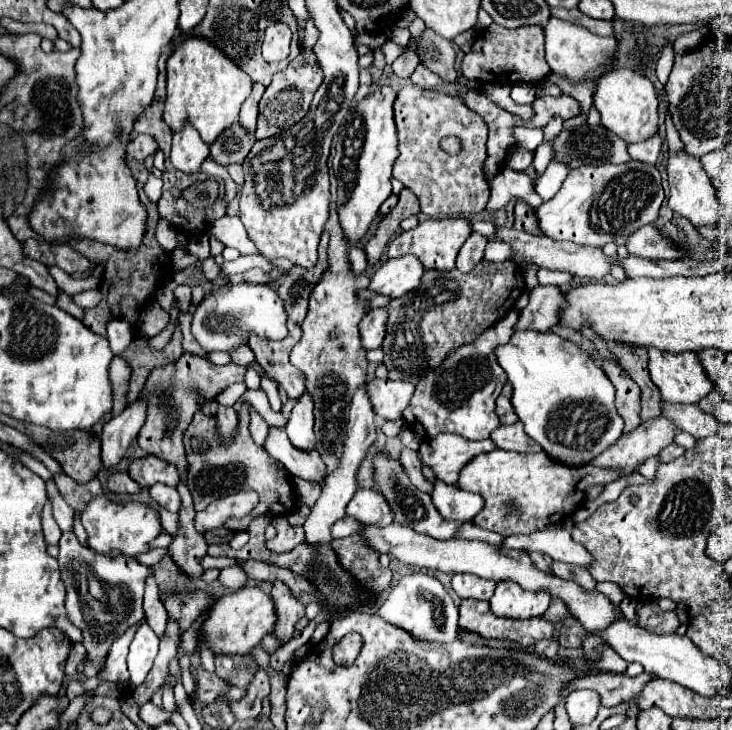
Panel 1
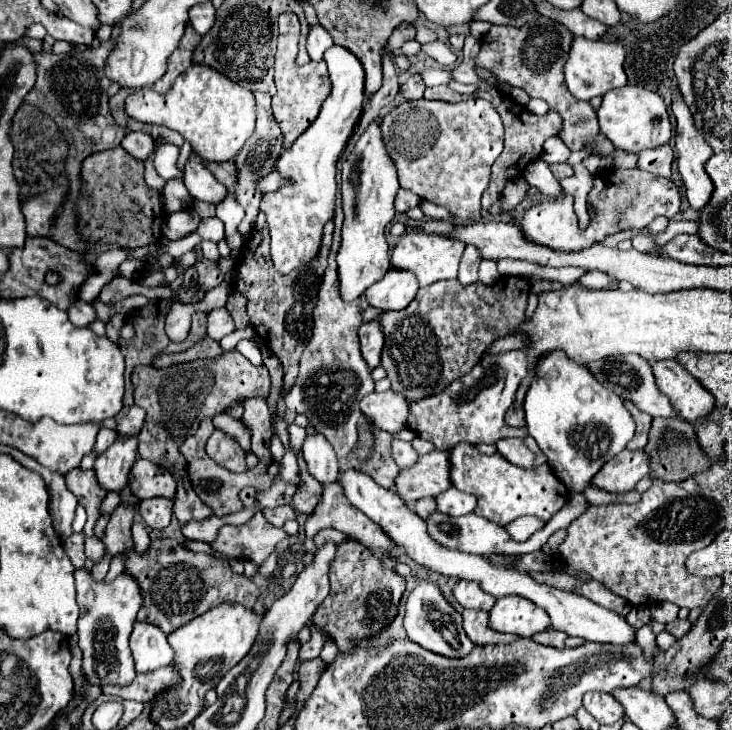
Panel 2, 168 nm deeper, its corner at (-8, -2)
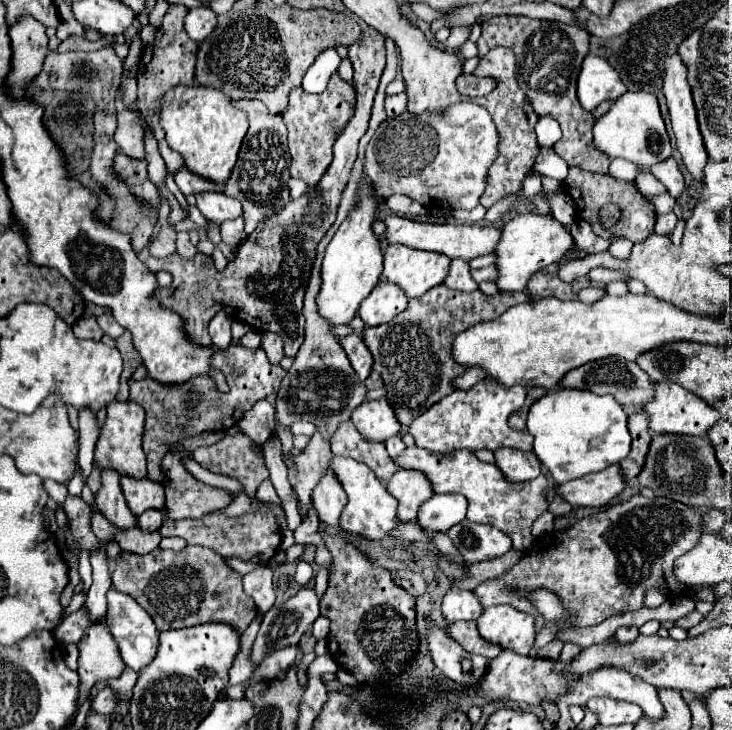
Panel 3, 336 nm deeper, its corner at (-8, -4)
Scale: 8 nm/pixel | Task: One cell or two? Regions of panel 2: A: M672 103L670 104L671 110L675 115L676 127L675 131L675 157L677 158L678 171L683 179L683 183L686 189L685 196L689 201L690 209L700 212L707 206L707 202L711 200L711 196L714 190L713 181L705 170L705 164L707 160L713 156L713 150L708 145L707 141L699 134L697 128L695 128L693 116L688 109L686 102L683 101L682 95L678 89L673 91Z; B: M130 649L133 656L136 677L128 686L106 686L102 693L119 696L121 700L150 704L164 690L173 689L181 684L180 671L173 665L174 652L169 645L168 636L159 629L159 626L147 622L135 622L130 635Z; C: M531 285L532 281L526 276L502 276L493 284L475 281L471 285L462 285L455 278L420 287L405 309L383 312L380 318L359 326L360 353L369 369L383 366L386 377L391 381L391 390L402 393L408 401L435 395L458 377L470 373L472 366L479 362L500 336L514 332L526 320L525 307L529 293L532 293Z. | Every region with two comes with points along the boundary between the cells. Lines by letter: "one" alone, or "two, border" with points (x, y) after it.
A: one
B: two, border (172, 665), (156, 668), (151, 672), (136, 674)
C: two, border (380, 318), (379, 324), (382, 327), (384, 337), (380, 352), (380, 364)

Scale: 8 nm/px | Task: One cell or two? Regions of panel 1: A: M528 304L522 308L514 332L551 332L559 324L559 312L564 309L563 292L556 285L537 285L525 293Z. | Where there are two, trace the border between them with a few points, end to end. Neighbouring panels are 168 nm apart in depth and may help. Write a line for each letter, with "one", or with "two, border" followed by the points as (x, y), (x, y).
A: one

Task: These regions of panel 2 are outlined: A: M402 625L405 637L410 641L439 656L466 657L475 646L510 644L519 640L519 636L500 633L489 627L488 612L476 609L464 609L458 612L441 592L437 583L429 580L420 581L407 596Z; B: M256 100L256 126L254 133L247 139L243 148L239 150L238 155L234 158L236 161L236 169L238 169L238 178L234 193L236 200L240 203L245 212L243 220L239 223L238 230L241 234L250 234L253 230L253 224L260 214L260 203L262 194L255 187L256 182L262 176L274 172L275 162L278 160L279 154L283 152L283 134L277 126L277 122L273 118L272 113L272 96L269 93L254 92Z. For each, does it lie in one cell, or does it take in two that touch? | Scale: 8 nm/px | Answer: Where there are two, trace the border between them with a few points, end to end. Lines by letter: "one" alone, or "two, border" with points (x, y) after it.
A: two, border (462, 612), (462, 629), (476, 645)
B: one

